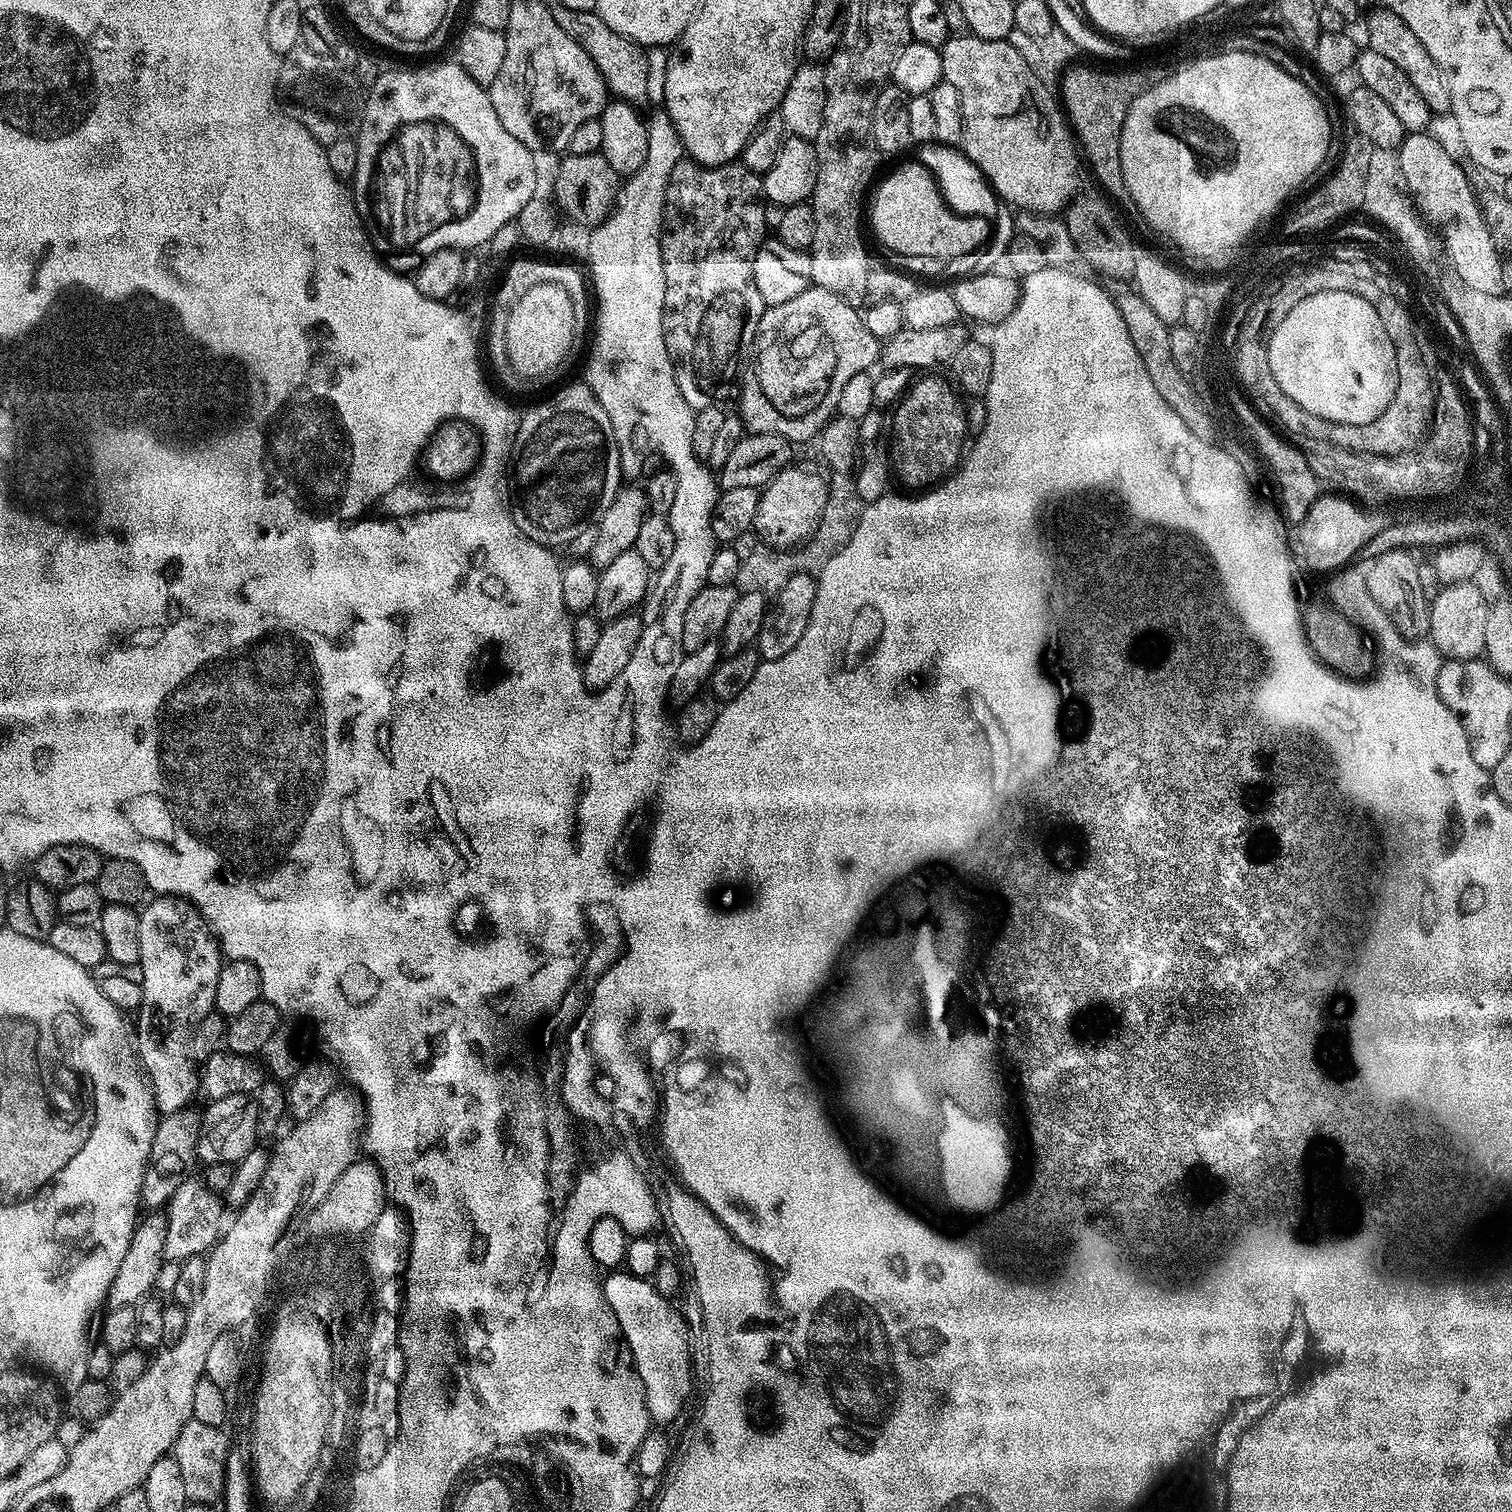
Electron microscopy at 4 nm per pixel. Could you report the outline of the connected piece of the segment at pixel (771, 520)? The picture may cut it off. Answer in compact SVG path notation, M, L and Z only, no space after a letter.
M783 468L761 491L758 514L754 518L755 535L770 548L776 544L790 544L793 540L799 540L813 525L821 521L821 504L824 503L824 496L829 490L830 484L808 468Z

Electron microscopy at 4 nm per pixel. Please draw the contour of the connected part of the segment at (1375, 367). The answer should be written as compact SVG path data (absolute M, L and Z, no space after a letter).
M1344 292L1312 293L1274 330L1268 351L1278 386L1303 410L1340 423L1370 423L1386 410L1398 386L1394 345L1370 302Z

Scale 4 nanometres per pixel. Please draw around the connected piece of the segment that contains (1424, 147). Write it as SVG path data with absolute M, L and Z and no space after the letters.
M1427 131L1413 132L1405 135L1401 142L1398 153L1401 178L1403 187L1411 196L1415 205L1415 210L1430 225L1440 231L1443 255L1448 255L1448 260L1452 263L1451 271L1462 282L1471 289L1479 290L1481 293L1501 295L1504 292L1502 282L1502 262L1498 258L1498 250L1494 250L1494 238L1490 238L1490 230L1480 213L1480 203L1476 201L1476 196L1472 193L1470 182L1466 178L1461 161L1455 160L1434 137L1428 136Z

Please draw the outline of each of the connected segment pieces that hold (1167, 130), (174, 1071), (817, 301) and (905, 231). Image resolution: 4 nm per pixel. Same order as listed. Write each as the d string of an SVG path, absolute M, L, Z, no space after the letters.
M1243 54L1239 56L1223 56L1220 59L1206 60L1204 63L1187 68L1176 80L1160 85L1155 92L1149 92L1143 99L1136 101L1127 124L1121 131L1121 166L1126 186L1137 204L1143 223L1157 228L1164 236L1169 236L1171 243L1187 245L1192 252L1199 252L1208 258L1215 257L1219 248L1232 244L1244 236L1244 232L1252 227L1253 221L1264 216L1281 196L1291 197L1307 180L1313 179L1320 168L1320 163L1328 156L1328 147L1332 144L1332 124L1328 121L1328 112L1322 101L1316 97L1313 89L1307 88L1298 78L1286 74L1274 62L1261 56Z
M174 898L152 899L156 900L148 905L145 903L138 912L138 979L142 998L135 1013L134 1044L139 1059L152 1067L150 1078L166 1088L155 1093L154 1108L157 1113L167 1114L185 1111L189 1107L187 1092L194 1088L191 1066L171 1064L172 1048L169 1044L176 1043L184 1035L187 1037L201 1018L213 1011L222 954L207 931L196 929L197 921L188 917L189 909L183 903Z
M815 286L798 298L765 307L756 331L758 346L753 347L742 373L742 387L738 392L738 415L749 433L778 434L790 442L815 441L825 424L837 415L838 398L854 374L868 372L882 356L882 341L874 338L864 325L864 317L853 305L838 294Z
M919 162L904 164L896 168L880 185L877 183L876 197L872 200L872 228L876 236L892 252L900 256L925 256L928 260L956 260L959 256L968 256L976 252L988 240L989 217L966 216L952 211L936 177L929 168Z

